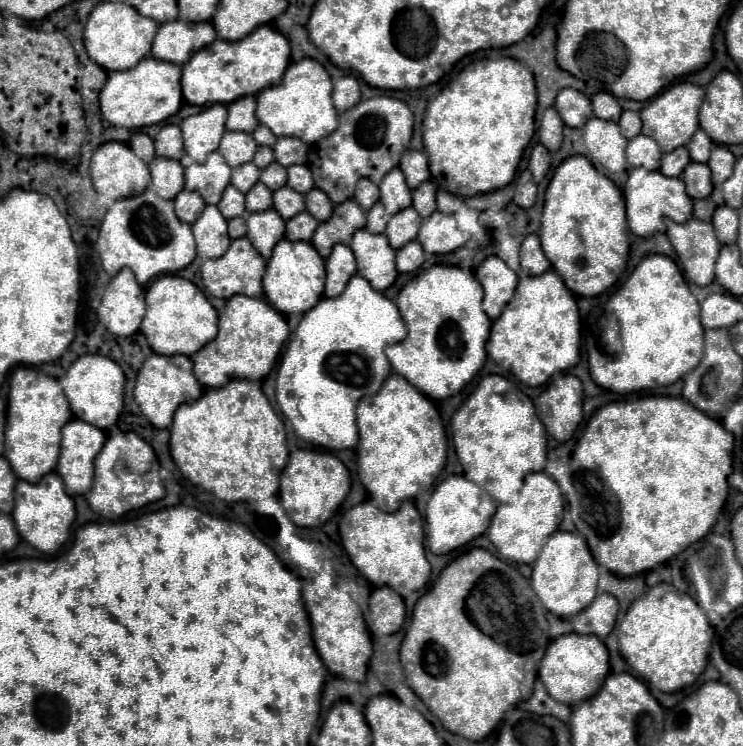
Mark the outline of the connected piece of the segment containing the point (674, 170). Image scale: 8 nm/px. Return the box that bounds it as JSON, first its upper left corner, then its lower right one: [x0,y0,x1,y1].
[661,146,691,176]

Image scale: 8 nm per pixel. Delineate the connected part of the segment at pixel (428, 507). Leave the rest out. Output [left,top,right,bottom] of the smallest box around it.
[417,474,497,555]

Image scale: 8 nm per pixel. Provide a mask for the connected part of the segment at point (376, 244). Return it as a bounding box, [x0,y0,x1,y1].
[351,228,397,290]

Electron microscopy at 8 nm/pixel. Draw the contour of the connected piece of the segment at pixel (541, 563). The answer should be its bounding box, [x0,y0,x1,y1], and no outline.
[531,530,599,616]

